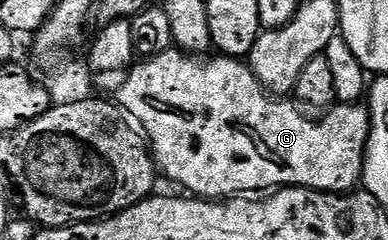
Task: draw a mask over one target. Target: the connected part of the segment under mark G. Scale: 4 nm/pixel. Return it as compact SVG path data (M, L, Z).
M181 50L165 51L155 59L131 66L118 91L117 106L125 114L127 111L129 118L144 132L161 174L163 171L172 182L179 183L186 190L183 192L215 201L283 187L350 193L362 183L362 166L366 164L366 146L370 140L370 113L365 106L334 105L323 114L327 114L323 119L313 123L306 119L302 112L305 110L297 102L286 97L271 97L243 60L214 58L218 59L201 63L198 60L201 58Z

